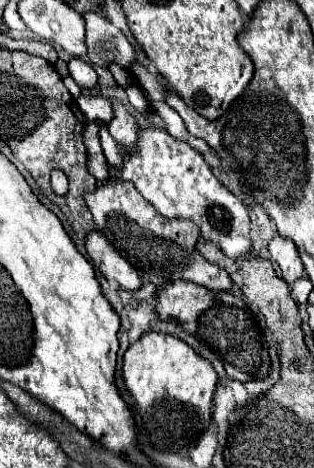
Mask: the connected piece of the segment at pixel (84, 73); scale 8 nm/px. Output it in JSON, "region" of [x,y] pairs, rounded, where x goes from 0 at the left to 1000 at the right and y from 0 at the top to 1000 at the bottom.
{"region":[[[226,126],[226,130],[220,130],[220,156],[226,156],[226,165],[245,173],[252,186],[290,190],[290,186],[303,186],[303,177],[309,177],[309,156],[303,156],[303,147],[290,143],[290,135],[277,135],[277,130],[264,130],[264,126]]]}

